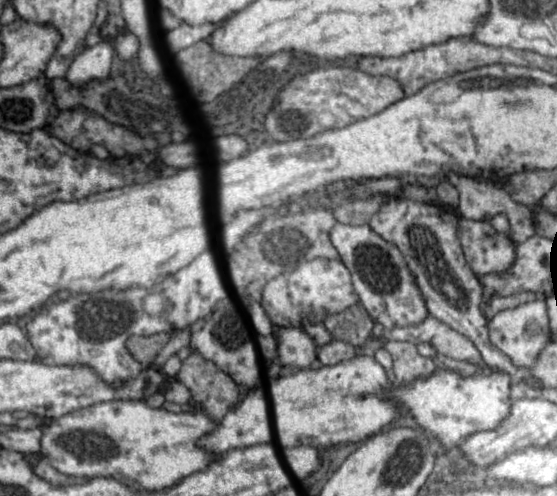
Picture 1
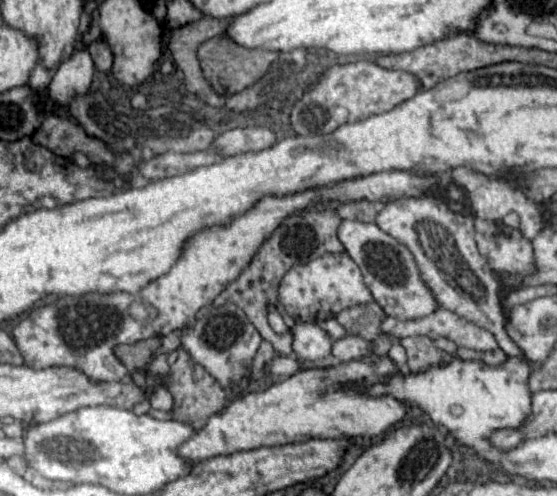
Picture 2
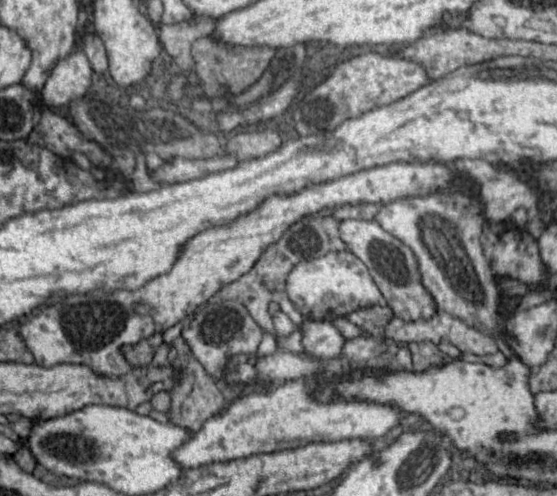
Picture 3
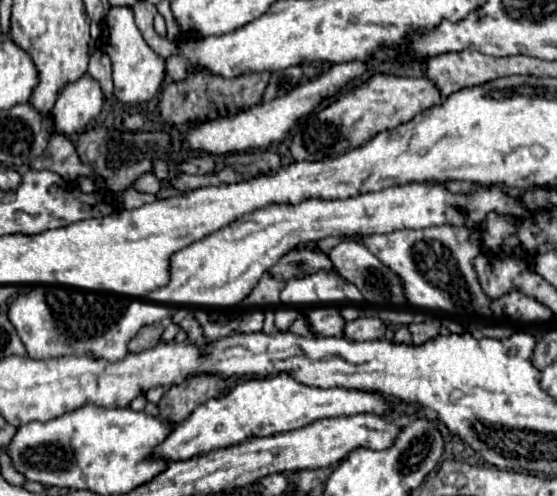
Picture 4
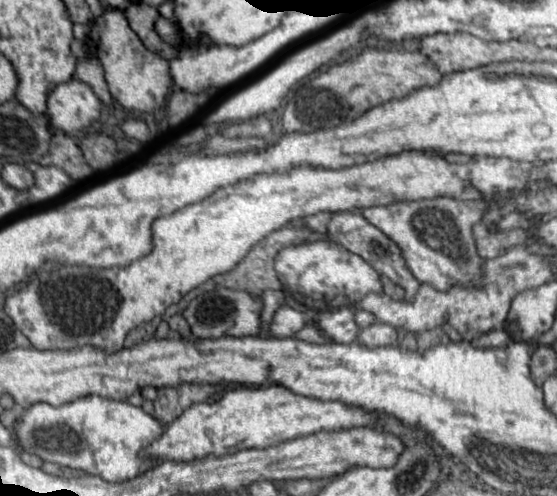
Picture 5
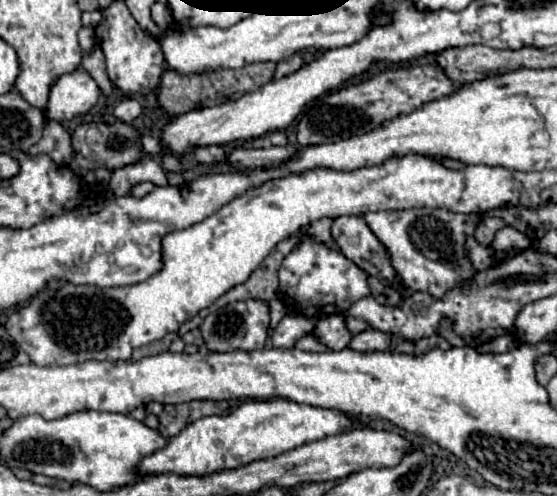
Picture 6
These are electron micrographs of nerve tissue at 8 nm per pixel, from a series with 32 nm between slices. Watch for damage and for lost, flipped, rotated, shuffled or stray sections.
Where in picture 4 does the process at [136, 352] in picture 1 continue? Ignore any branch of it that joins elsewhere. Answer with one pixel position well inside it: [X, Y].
[147, 338]

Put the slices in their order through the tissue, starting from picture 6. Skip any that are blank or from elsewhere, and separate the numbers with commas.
6, 5, 4, 3, 2, 1

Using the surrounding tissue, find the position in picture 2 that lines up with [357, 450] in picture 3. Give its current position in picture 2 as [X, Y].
[357, 446]

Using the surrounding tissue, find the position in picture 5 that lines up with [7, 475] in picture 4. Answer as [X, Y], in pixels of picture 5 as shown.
[23, 455]

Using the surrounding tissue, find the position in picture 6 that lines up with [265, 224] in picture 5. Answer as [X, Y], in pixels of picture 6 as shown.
[277, 230]

